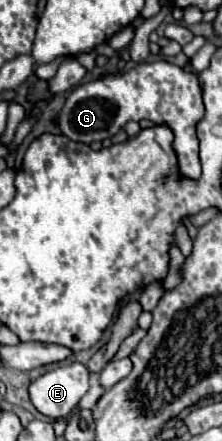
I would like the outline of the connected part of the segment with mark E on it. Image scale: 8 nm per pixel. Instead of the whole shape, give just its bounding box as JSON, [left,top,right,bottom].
[29,362,89,420]

